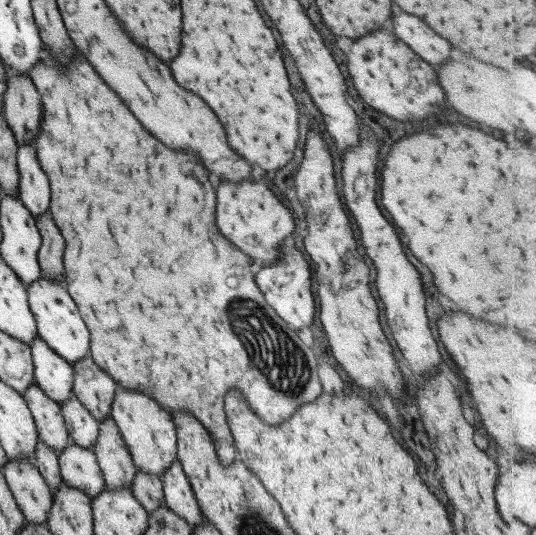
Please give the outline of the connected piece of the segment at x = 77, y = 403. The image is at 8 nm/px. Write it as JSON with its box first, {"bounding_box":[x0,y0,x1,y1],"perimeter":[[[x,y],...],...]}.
{"bounding_box":[61,394,99,449],"perimeter":[[[72,394],[61,406],[70,439],[84,449],[95,447],[99,436],[99,421],[84,407],[84,404]]]}

